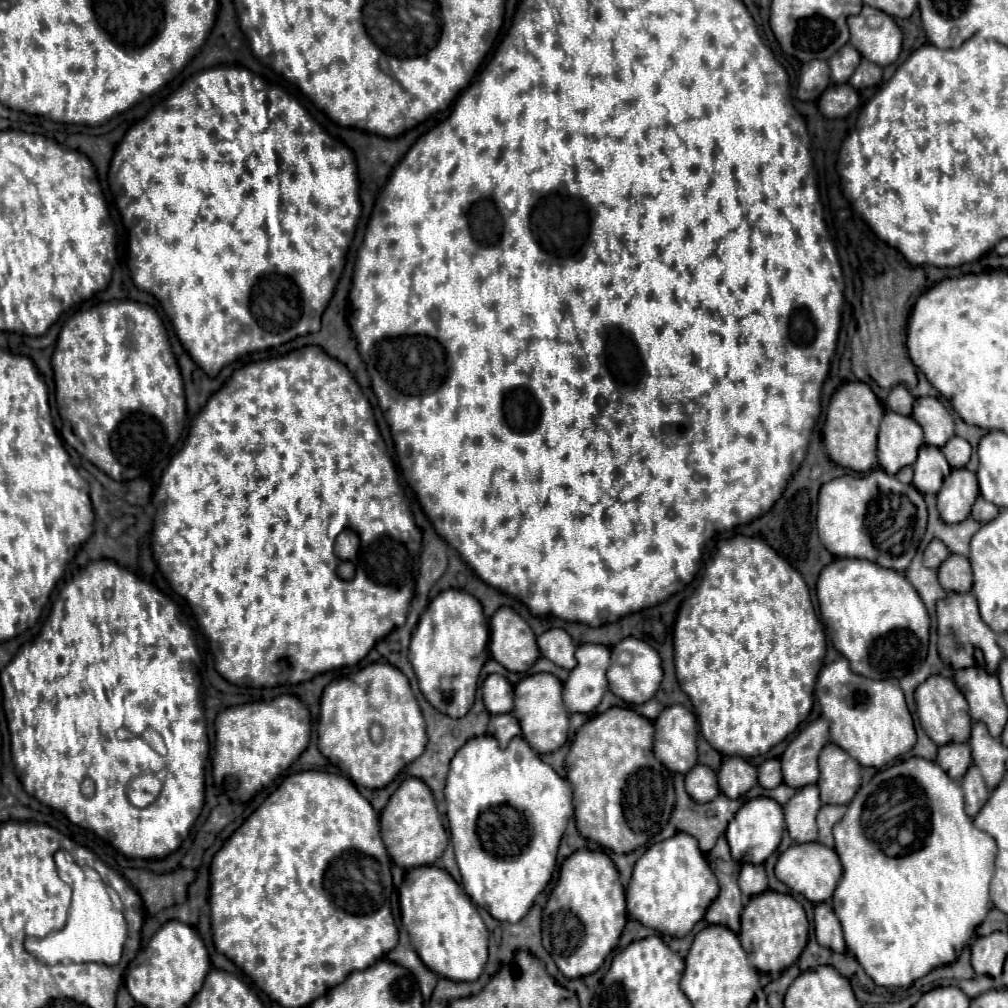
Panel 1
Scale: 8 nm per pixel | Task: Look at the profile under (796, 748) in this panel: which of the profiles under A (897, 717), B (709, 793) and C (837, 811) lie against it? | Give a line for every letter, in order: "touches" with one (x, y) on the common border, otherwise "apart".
A: touches (829, 726)
B: apart
C: apart

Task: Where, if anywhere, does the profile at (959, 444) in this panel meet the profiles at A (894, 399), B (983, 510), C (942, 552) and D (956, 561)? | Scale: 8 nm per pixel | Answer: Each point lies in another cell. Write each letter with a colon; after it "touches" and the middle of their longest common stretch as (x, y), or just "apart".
A: apart
B: apart
C: apart
D: apart

